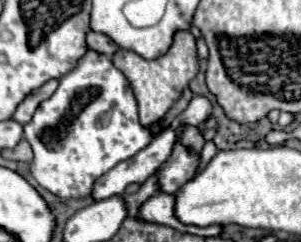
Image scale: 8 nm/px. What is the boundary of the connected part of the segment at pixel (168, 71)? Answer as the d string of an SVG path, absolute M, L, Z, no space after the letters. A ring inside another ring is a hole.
M177 31L173 35L173 43L165 55L159 59L143 59L135 51L125 51L119 49L113 55L113 65L127 77L137 105L139 105L139 119L141 125L149 127L157 123L169 109L171 105L179 99L181 91L189 85L189 81L197 75L197 47L195 47L195 37L189 31Z

